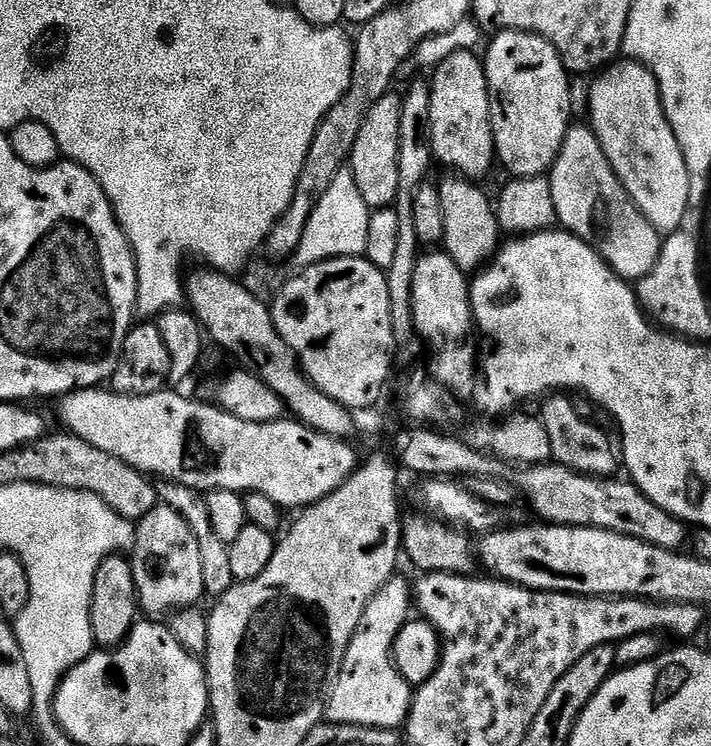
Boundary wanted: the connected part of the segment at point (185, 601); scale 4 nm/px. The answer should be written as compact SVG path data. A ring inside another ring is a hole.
M157 503L146 518L136 524L136 540L130 549L136 583L136 598L141 613L164 618L185 608L194 608L205 599L202 586L202 557L198 542L178 510ZM165 615L165 616L164 616Z

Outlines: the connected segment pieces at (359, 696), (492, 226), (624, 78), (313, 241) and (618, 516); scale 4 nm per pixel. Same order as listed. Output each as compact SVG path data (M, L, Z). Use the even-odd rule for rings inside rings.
M400 579L387 580L378 594L368 600L366 610L350 638L342 670L328 696L324 711L327 723L400 730L408 721L414 688L406 682L406 678L402 678L396 663L392 661L392 647L402 626L410 619L414 608L414 592L410 584Z
M448 174L438 187L442 198L442 218L444 219L443 251L454 258L457 266L465 274L483 269L496 255L502 244L502 231L496 216L493 201L488 201L479 183L456 174Z
M627 58L605 67L596 78L588 92L587 119L593 134L604 146L610 166L632 197L636 209L656 227L657 232L671 234L681 231L683 224L680 223L690 212L690 174L686 170L686 158L682 158L682 146L678 146L678 138L674 138L674 130L660 101L660 84L644 64Z
M350 170L338 173L334 182L330 182L330 190L322 194L322 202L318 202L314 214L310 214L306 234L302 234L302 242L298 242L298 250L291 258L291 267L303 270L311 264L336 260L339 256L364 256L369 215L370 210L366 202L362 202L362 194L358 191L358 184L354 182L354 174Z
M555 462L524 466L518 472L514 487L523 499L524 496L528 499L529 506L543 523L610 530L671 552L681 551L689 539L690 532L684 521L675 520L666 510L654 506L627 479L583 476Z

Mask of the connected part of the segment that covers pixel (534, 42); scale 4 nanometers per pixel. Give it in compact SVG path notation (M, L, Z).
M498 32L491 37L492 40L488 44L488 53L483 53L482 59L484 69L486 70L486 82L488 83L488 93L490 94L490 114L492 115L492 133L494 134L494 142L496 143L496 160L504 163L504 168L513 177L543 177L545 174L551 173L552 164L558 158L558 154L562 150L562 142L566 138L568 129L573 123L572 117L572 88L568 85L570 73L564 67L562 58L558 54L558 50L550 42L546 42L546 38L542 38L533 32Z

